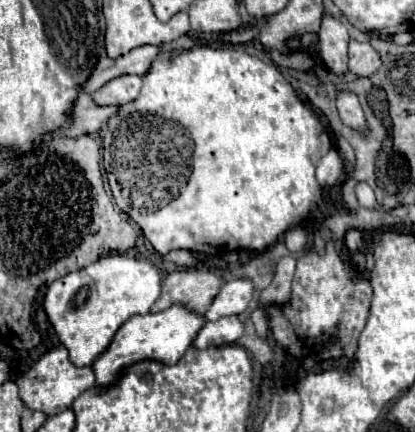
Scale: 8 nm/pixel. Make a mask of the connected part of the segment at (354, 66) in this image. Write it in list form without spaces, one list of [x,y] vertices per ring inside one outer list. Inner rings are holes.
[[[349,43],[349,71],[357,77],[369,77],[381,67],[377,51],[369,43]]]

